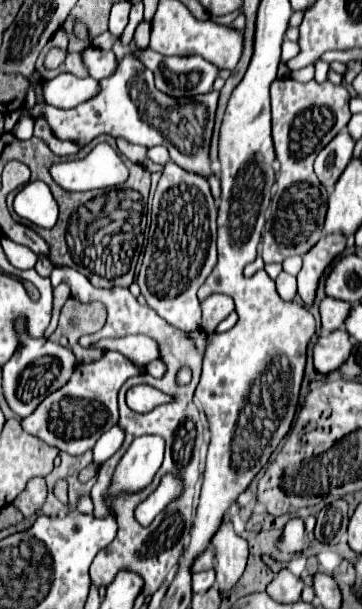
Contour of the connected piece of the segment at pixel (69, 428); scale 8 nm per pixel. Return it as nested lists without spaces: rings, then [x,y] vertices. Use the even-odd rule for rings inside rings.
[[[104,350],[102,358],[90,364],[76,364],[74,376],[58,388],[58,392],[52,392],[38,404],[38,408],[26,416],[20,424],[24,432],[30,432],[32,436],[40,438],[42,442],[58,448],[60,452],[66,452],[70,456],[82,456],[86,450],[90,450],[96,440],[116,426],[118,422],[118,390],[120,386],[138,374],[144,374],[146,366],[132,364],[124,354]]]

